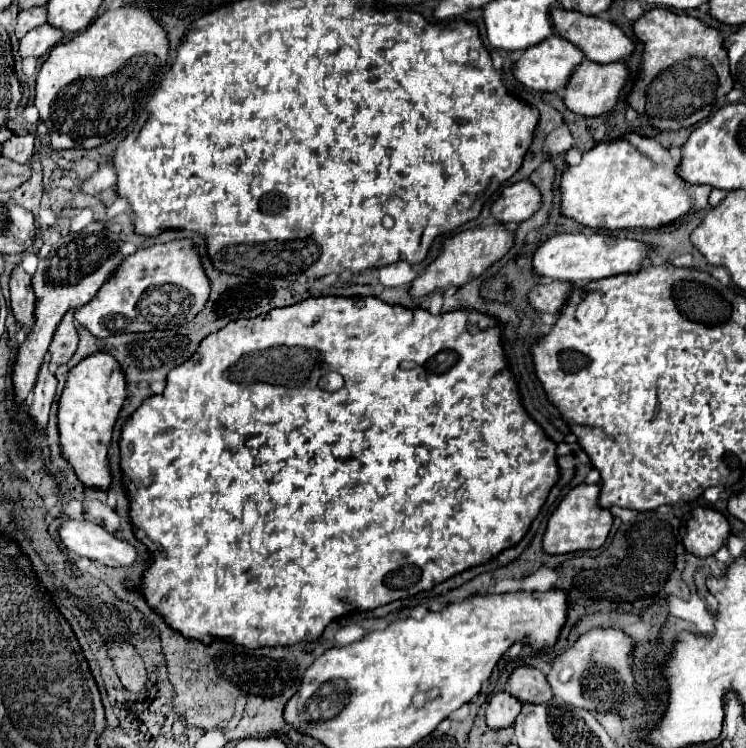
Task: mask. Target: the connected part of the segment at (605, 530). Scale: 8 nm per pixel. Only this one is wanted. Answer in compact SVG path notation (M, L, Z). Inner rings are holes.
M583 483L573 487L549 517L549 523L543 535L543 551L549 555L555 555L555 553L571 553L571 551L601 547L611 531L613 517L607 509L599 507L597 501L599 501L599 485Z

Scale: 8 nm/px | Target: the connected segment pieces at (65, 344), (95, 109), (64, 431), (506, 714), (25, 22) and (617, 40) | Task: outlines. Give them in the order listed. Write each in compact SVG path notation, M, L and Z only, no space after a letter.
M69 311L63 317L63 321L59 323L59 327L53 335L53 341L49 345L49 355L51 355L49 365L51 365L51 369L57 369L59 365L67 363L73 357L73 353L77 349L77 341L79 341L79 337L77 337L75 321L73 321L73 311Z
M121 7L115 11L107 11L103 15L99 15L85 31L77 33L71 41L67 43L59 43L51 49L49 57L43 61L37 81L35 81L35 99L33 105L39 109L39 119L49 127L49 137L51 137L51 147L53 149L93 149L97 145L103 145L105 141L111 141L119 135L123 135L123 131L127 129L127 125L133 121L133 117L137 115L141 103L145 103L153 91L157 89L159 81L161 81L161 67L167 63L167 37L161 25L157 25L157 21L153 21L151 13L145 13L145 9L137 9L137 7Z
M95 353L85 357L67 375L67 383L61 393L57 411L59 447L61 457L73 467L79 481L87 487L107 489L111 483L107 467L107 447L125 399L125 377L121 377L121 369L117 369L117 361L113 361L109 353Z
M499 691L491 697L487 705L485 721L489 729L503 729L503 727L513 725L519 713L521 713L521 701L511 697L507 691Z
M39 7L39 9L27 9L27 11L21 11L17 15L17 25L15 25L15 35L17 39L21 39L27 31L39 27L45 23L45 7Z
M559 7L551 9L551 23L553 23L553 31L567 39L569 43L573 43L577 49L581 49L585 53L585 59L595 61L595 63L611 63L617 59L627 57L633 51L633 41L611 21L603 21L601 17L595 15L583 15L583 13L575 13L575 11L565 11Z

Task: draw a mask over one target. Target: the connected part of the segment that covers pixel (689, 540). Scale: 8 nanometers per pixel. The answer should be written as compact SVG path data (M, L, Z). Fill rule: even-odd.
M695 507L687 521L683 545L697 557L709 557L717 553L727 537L729 523L719 511L715 511L713 507Z

